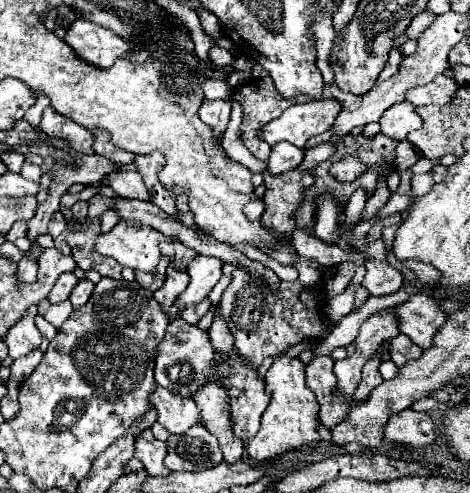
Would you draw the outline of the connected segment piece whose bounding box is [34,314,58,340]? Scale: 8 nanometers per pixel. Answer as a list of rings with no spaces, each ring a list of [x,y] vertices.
[[[36,314],[36,318],[34,318],[34,322],[36,322],[36,326],[38,326],[38,330],[42,332],[42,336],[46,336],[48,340],[54,340],[56,338],[56,334],[58,334],[58,330],[50,324],[50,322],[46,322],[44,320],[44,316],[42,314]]]

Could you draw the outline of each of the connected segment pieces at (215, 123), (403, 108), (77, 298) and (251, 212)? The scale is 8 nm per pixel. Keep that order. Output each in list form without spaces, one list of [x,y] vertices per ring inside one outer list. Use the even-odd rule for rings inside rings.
[[[228,99],[204,100],[200,110],[198,110],[200,120],[212,128],[212,138],[216,142],[222,140],[222,134],[228,126],[230,110],[232,110],[232,104]]]
[[[400,102],[396,106],[390,106],[382,118],[380,118],[382,134],[388,138],[404,140],[410,132],[418,130],[422,126],[422,118],[416,114],[416,106],[410,102]]]
[[[82,280],[82,282],[78,282],[78,286],[76,286],[76,288],[72,290],[72,294],[70,294],[72,308],[74,308],[74,310],[78,310],[80,306],[84,306],[84,304],[88,302],[88,298],[90,298],[92,290],[94,290],[94,284],[92,284],[90,280]]]
[[[254,200],[254,202],[248,202],[246,206],[244,206],[244,214],[246,214],[246,218],[248,220],[260,220],[262,218],[262,214],[264,214],[264,202],[262,200]]]

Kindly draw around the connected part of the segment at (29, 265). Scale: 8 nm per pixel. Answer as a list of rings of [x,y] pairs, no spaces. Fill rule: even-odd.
[[[24,256],[18,262],[18,280],[26,282],[26,284],[34,284],[36,282],[36,274],[38,274],[38,264],[36,260],[30,256]]]

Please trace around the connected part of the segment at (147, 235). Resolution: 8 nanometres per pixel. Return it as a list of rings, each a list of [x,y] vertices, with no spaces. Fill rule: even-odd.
[[[118,222],[110,232],[96,238],[96,252],[114,258],[118,264],[152,272],[160,262],[160,242],[166,240],[164,234],[144,226]]]

